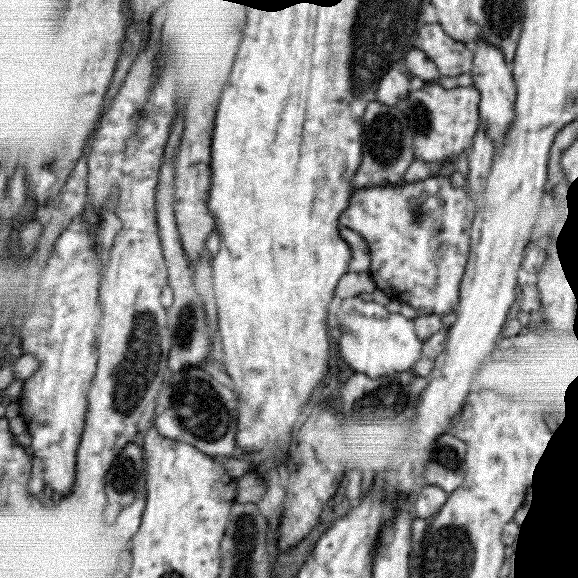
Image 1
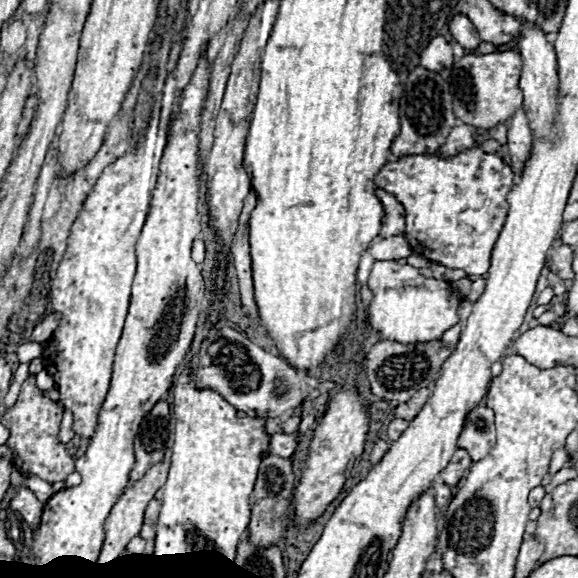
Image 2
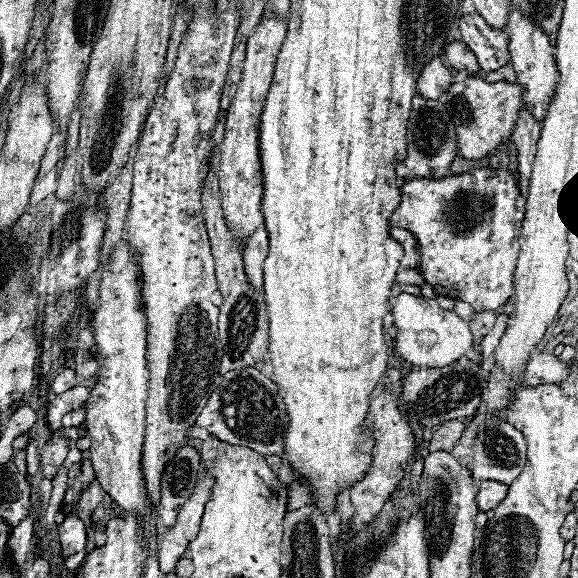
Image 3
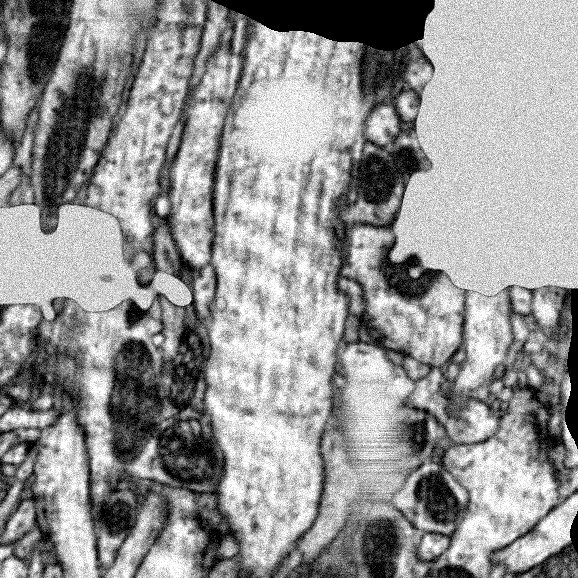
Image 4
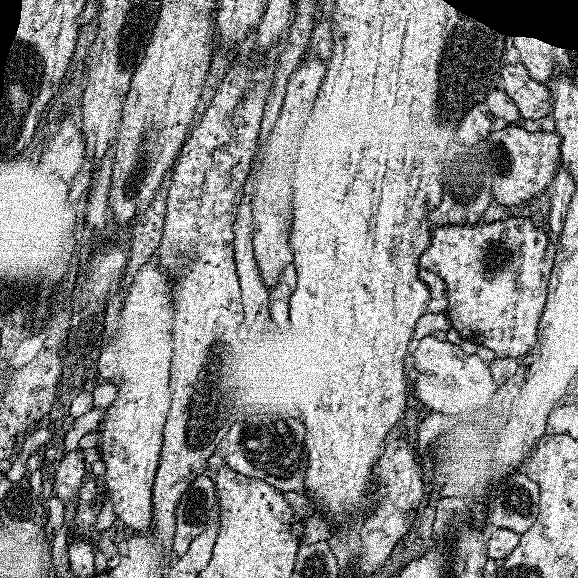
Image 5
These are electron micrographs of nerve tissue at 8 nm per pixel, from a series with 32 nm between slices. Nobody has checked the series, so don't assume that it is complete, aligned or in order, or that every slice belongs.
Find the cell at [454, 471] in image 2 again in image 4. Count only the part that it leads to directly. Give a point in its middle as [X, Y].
[434, 545]

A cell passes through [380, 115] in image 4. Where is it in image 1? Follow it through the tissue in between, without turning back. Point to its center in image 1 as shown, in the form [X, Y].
[393, 88]

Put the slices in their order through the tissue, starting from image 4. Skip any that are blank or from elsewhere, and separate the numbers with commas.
4, 3, 5, 1, 2

